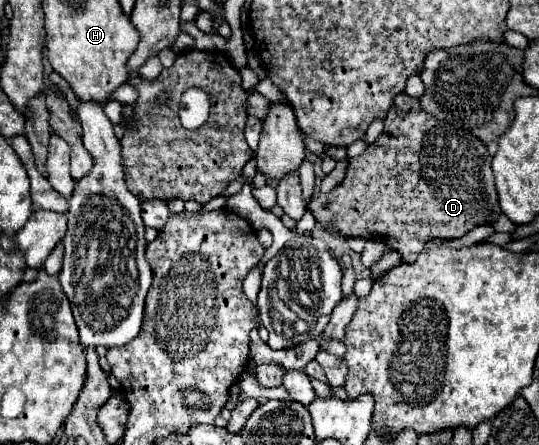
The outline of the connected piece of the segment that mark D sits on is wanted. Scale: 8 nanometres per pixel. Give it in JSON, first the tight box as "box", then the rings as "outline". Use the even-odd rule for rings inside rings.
{"box":[308,94,498,262],"outline":[[[398,94],[384,120],[382,136],[370,144],[358,158],[348,162],[344,182],[330,194],[314,194],[308,210],[324,230],[336,230],[344,238],[362,238],[384,242],[396,250],[404,262],[414,262],[424,244],[432,238],[462,238],[478,224],[484,224],[492,210],[498,210],[498,196],[492,176],[492,156],[486,144],[466,134],[448,134],[446,126],[434,116],[424,116],[418,98]]]}

